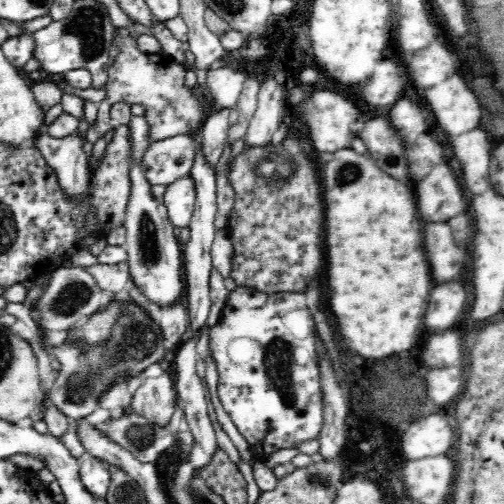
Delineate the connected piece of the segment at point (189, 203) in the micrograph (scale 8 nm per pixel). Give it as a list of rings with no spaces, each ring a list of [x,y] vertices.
[[[192,176],[172,182],[161,198],[174,227],[187,227],[190,223],[196,200],[196,182]]]

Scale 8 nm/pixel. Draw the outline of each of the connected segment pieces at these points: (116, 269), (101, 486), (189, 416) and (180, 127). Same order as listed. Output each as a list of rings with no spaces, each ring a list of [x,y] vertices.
[[[125,261],[115,264],[96,262],[90,266],[84,266],[84,270],[92,274],[102,289],[109,289],[110,292],[117,293],[117,296],[130,297],[136,290]]]
[[[87,450],[76,458],[78,478],[86,493],[96,499],[105,500],[108,490],[108,471],[100,459],[96,459]]]
[[[196,338],[188,339],[184,342],[180,348],[176,350],[176,390],[177,400],[184,404],[184,414],[187,423],[195,433],[195,445],[192,447],[189,455],[189,461],[194,469],[204,467],[211,458],[212,452],[214,452],[215,434],[214,426],[212,425],[212,418],[210,418],[210,412],[208,412],[208,392],[206,392],[206,384],[203,384],[200,377],[196,374],[195,362],[198,360],[195,345],[197,343]]]
[[[112,24],[110,46],[118,50],[113,65],[107,69],[105,84],[106,96],[98,103],[97,122],[90,126],[84,141],[94,143],[108,128],[110,109],[114,104],[142,104],[146,121],[146,139],[148,142],[162,140],[171,136],[195,137],[202,161],[212,169],[220,164],[226,146],[226,130],[230,126],[233,112],[229,109],[216,109],[208,102],[208,92],[198,85],[186,82],[187,67],[182,66],[172,55],[163,52],[141,52],[136,40],[132,38],[128,26]]]

